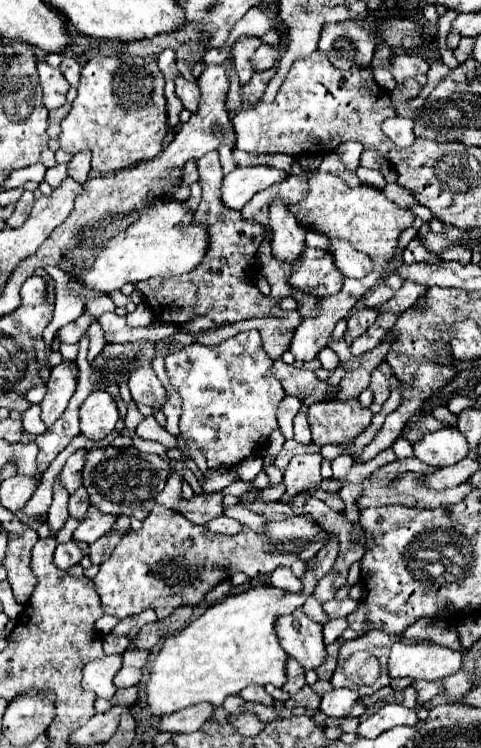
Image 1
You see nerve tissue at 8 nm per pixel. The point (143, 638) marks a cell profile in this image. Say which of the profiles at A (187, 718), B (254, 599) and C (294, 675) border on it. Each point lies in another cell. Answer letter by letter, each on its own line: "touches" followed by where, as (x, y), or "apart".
A: apart
B: touches (179, 630)
C: apart

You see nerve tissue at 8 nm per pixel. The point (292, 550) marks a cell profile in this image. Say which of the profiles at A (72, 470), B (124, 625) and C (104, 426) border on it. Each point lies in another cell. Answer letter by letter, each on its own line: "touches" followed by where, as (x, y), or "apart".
A: apart
B: touches (129, 615)
C: apart

